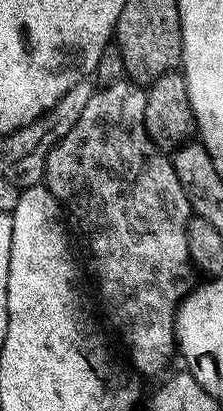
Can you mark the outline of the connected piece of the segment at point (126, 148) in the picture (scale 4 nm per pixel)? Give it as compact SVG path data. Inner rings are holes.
M122 78L119 82L104 85L94 91L93 97L79 117L79 122L75 123L71 132L63 137L56 146L48 149L43 183L49 189L49 193L61 203L62 209L68 215L69 212L73 215L74 222L81 227L81 232L85 235L85 244L89 247L90 258L93 259L93 272L97 275L97 292L101 295L102 306L105 307L105 316L113 323L114 330L121 335L121 340L125 343L125 348L129 351L134 366L145 376L157 376L168 366L169 359L175 356L177 307L194 287L195 269L193 263L189 261L187 250L187 222L191 215L189 199L173 168L172 159L145 133L145 93L146 89L142 85L135 84L128 78Z

